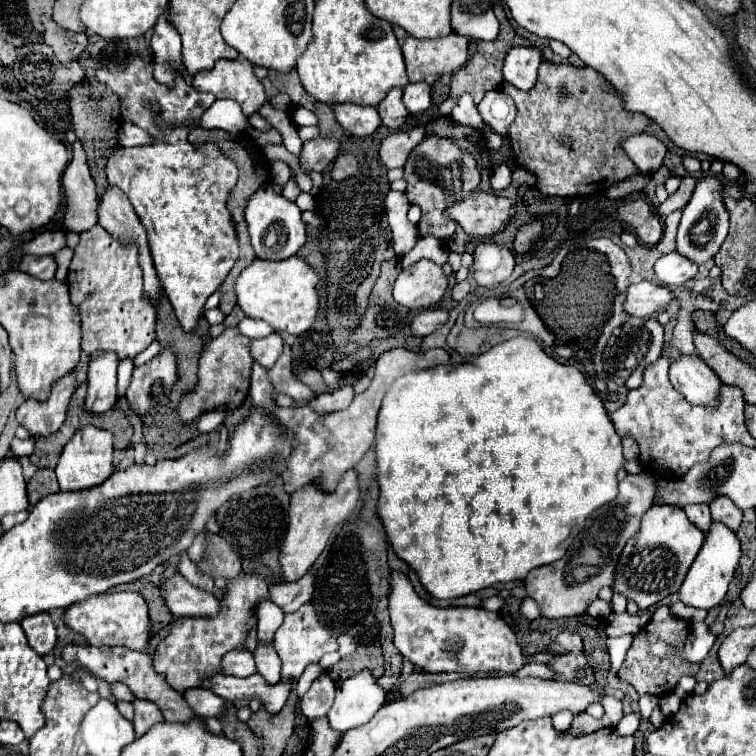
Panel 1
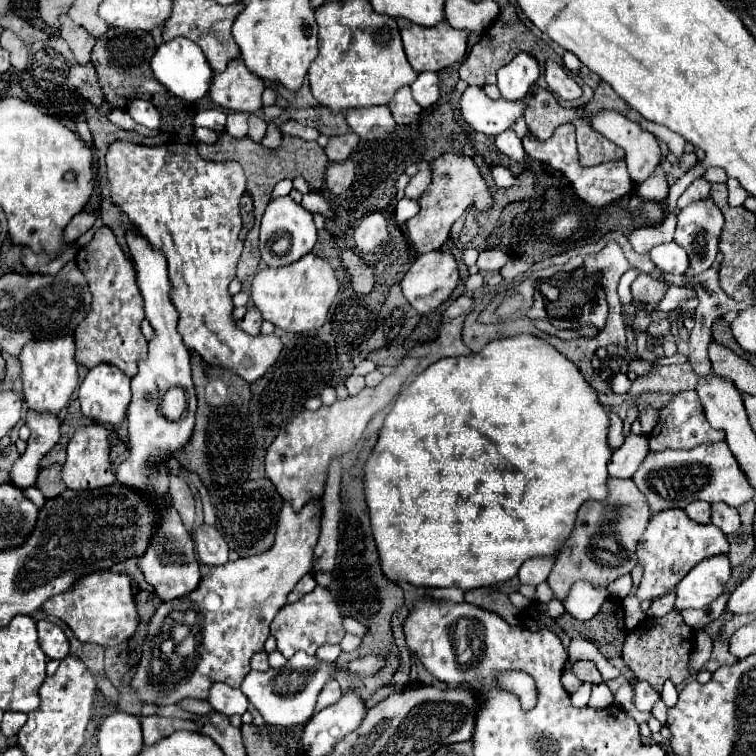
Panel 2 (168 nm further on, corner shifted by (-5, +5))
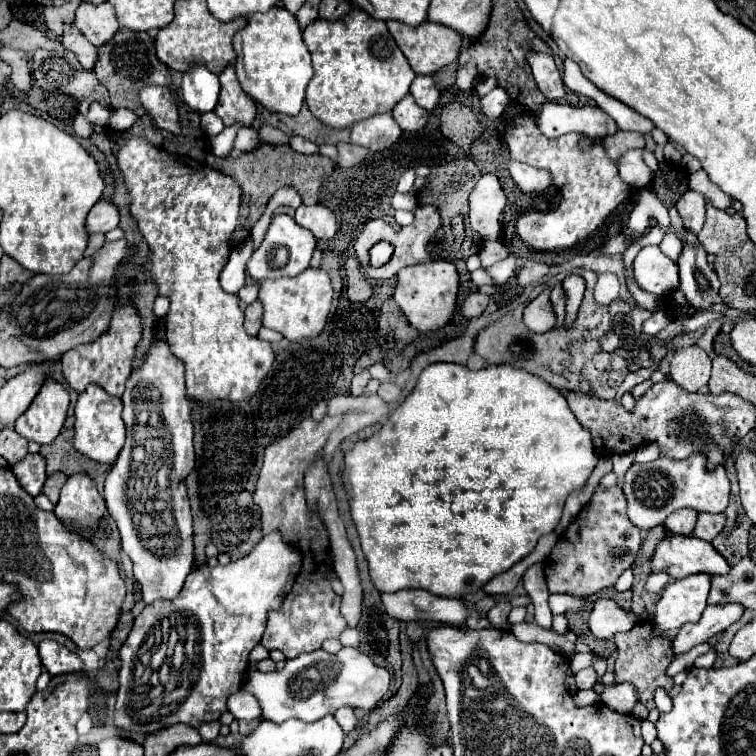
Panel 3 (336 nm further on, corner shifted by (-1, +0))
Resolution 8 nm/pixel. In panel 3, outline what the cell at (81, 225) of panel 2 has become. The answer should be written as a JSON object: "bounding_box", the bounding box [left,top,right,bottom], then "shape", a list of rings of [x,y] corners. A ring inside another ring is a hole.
{"bounding_box":[85,200,119,234],"shape":[[[99,200],[91,208],[91,212],[87,214],[87,220],[85,220],[85,226],[87,226],[89,234],[109,232],[109,230],[117,228],[117,224],[119,224],[117,208],[111,202],[103,202],[103,200]]]}

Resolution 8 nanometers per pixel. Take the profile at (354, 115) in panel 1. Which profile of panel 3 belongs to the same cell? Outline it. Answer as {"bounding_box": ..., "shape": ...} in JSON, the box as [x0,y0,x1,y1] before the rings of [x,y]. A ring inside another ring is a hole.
{"bounding_box":[351,114,401,152],"shape":[[[375,114],[367,120],[361,120],[351,126],[351,142],[369,148],[371,152],[385,150],[401,136],[401,128],[393,120],[393,116],[387,114]]]}

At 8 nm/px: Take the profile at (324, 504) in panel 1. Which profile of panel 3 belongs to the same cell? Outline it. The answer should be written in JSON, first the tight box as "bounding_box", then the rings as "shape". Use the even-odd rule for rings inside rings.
{"bounding_box":[115,530,301,734],"shape":[[[273,530],[265,534],[245,558],[229,562],[227,566],[199,566],[187,576],[177,598],[145,606],[119,650],[121,670],[115,724],[125,730],[149,734],[175,722],[197,728],[201,722],[217,720],[227,710],[227,698],[241,688],[249,654],[265,632],[267,612],[281,608],[301,570],[301,558],[301,550],[285,542],[279,530]],[[149,634],[153,638],[151,654],[155,654],[161,644],[161,648],[165,648],[163,662],[171,660],[171,676],[167,682],[163,682],[159,670],[153,668],[153,674],[135,676],[135,660]]]}

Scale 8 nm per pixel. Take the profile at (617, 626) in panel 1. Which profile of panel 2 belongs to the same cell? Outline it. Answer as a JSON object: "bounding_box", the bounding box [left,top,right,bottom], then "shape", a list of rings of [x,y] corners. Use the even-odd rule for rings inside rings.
{"bounding_box":[647,593,675,617],"shape":[[[667,593],[667,595],[663,595],[663,597],[657,597],[657,599],[651,603],[647,615],[649,615],[649,617],[665,617],[669,611],[675,609],[673,603],[675,603],[675,593]]]}

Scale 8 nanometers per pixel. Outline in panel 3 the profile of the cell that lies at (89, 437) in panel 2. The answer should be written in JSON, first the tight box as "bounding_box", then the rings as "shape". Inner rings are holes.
{"bounding_box":[55,474,105,536],"shape":[[[73,474],[61,488],[55,514],[61,522],[73,526],[79,534],[89,536],[105,514],[105,500],[87,474]]]}

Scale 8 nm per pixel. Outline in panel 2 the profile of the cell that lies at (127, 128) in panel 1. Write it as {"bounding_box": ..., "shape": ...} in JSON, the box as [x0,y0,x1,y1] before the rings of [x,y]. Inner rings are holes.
{"bounding_box":[193,109,227,131],"shape":[[[207,109],[207,111],[199,111],[193,118],[193,124],[197,127],[204,127],[207,129],[213,129],[213,131],[223,131],[225,127],[225,119],[227,115],[219,109]]]}

